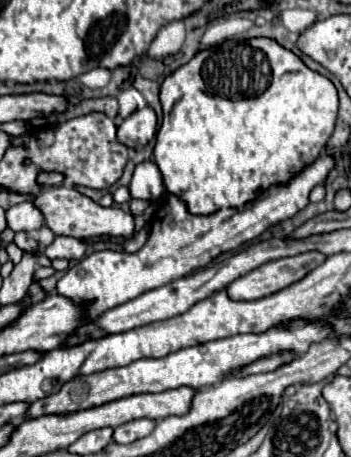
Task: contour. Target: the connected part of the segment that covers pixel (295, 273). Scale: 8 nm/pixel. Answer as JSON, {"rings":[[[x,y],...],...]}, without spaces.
{"rings":[[[299,253],[295,257],[283,257],[275,261],[267,261],[253,271],[237,277],[229,283],[227,293],[235,301],[251,301],[273,295],[297,281],[301,281],[311,269],[319,267],[327,257],[323,253]]]}

